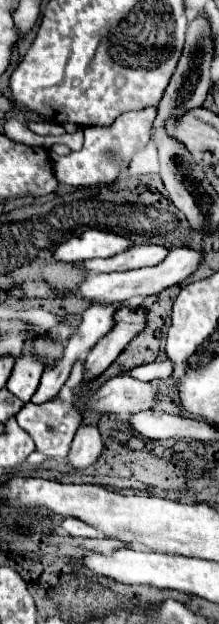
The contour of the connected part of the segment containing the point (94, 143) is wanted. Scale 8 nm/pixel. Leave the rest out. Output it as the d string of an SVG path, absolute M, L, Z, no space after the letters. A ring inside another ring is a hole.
M142 109L138 113L122 113L122 117L118 117L108 127L86 127L84 129L86 143L80 151L70 153L66 157L52 153L54 175L58 177L60 183L74 185L74 187L112 183L118 177L118 173L126 169L132 155L150 141L150 131L152 131L154 119L156 119L156 109ZM106 153L118 153L118 161L110 161L106 157Z

